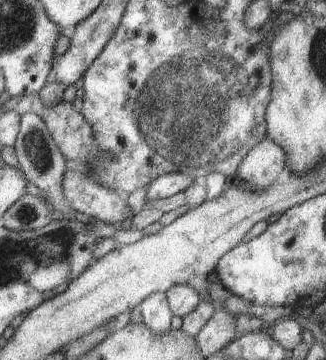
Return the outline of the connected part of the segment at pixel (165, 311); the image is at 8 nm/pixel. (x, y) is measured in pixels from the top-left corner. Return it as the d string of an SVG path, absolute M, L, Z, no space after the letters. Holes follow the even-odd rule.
M154 292L147 295L137 306L141 313L142 323L153 332L153 334L170 333L169 322L172 312L169 308L164 292ZM168 331L168 333L165 332Z

